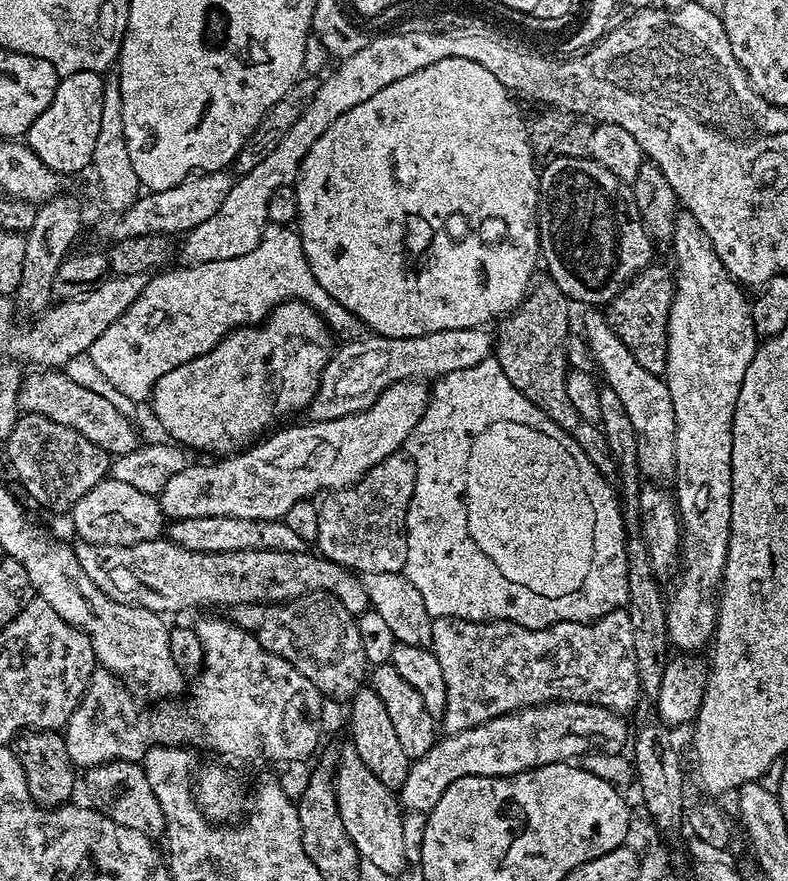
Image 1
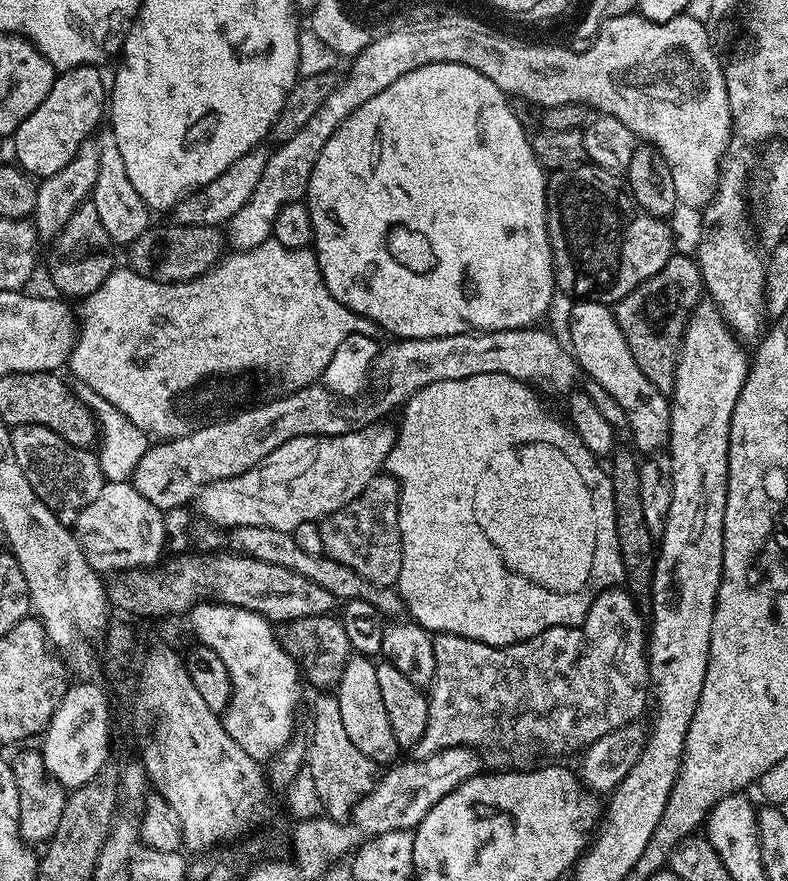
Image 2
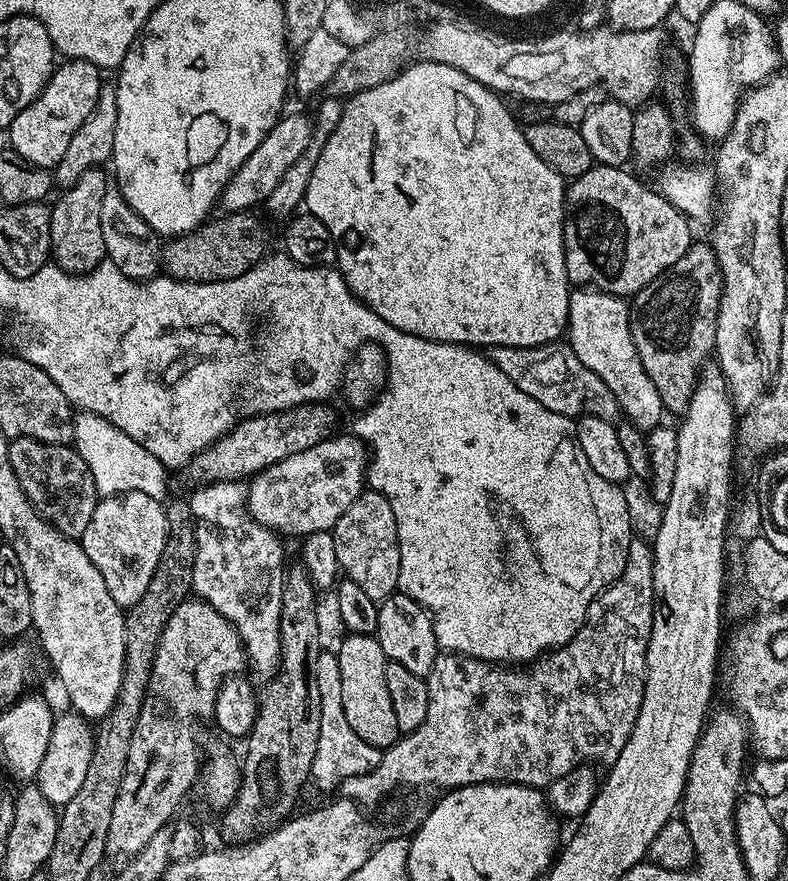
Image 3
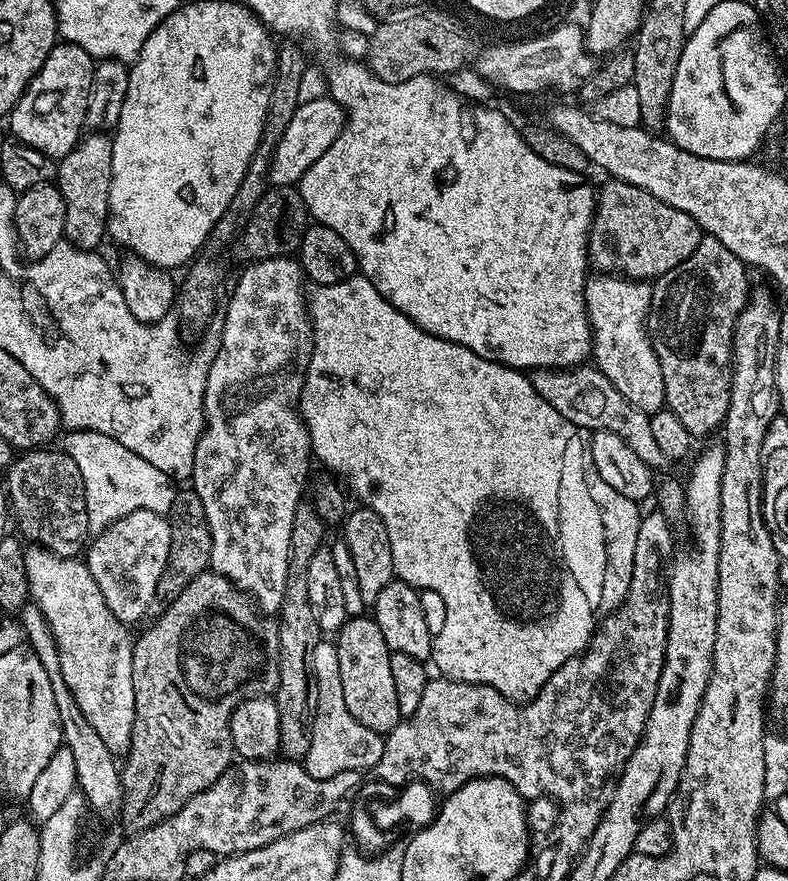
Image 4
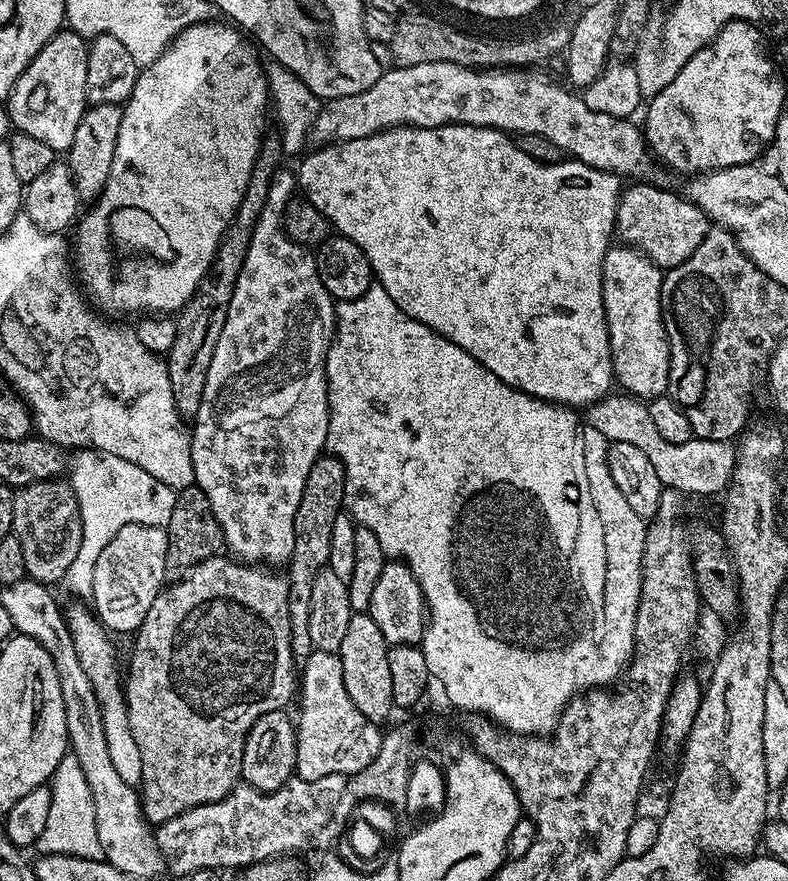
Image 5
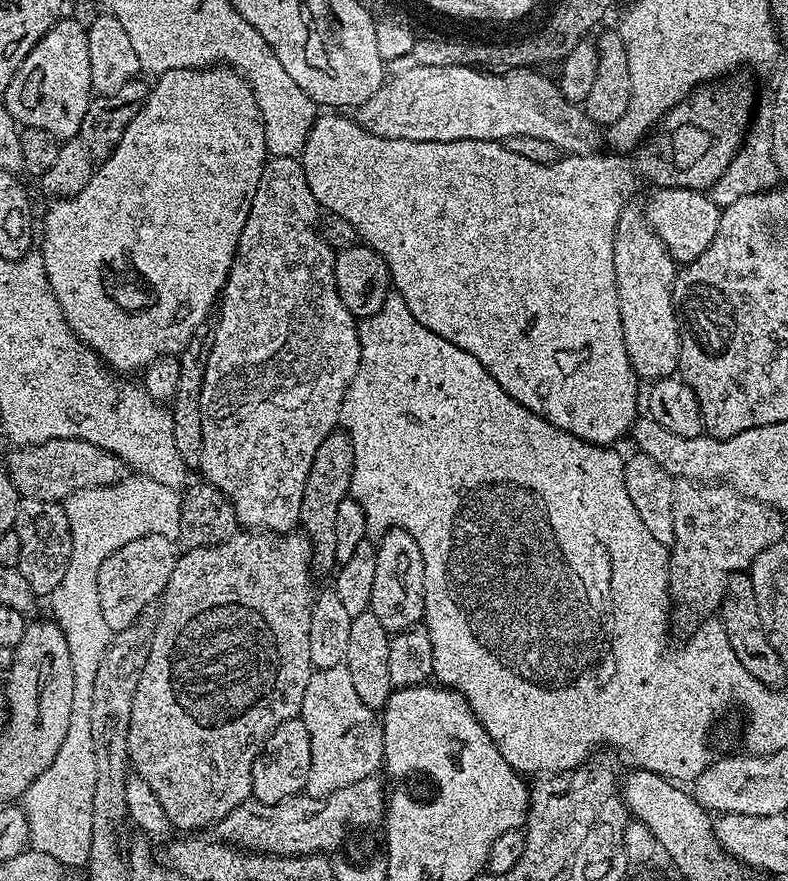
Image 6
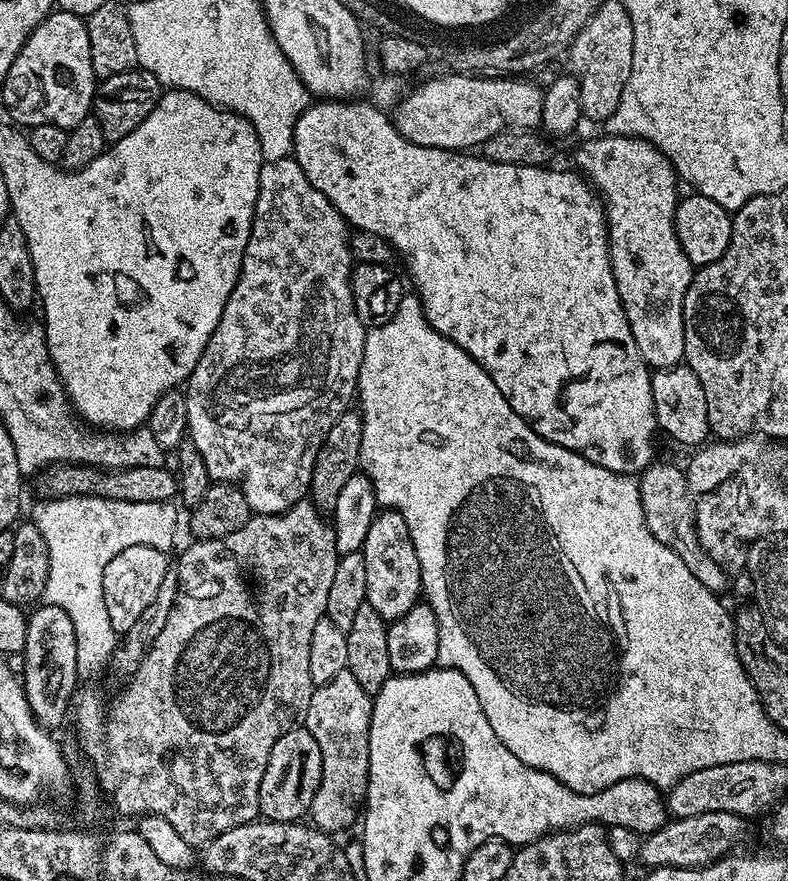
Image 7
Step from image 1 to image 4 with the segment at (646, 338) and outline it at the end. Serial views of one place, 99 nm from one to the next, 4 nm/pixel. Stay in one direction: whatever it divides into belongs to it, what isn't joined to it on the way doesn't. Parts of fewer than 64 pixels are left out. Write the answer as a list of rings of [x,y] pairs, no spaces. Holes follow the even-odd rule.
[[[701,235],[698,246],[690,258],[686,258],[674,270],[657,276],[652,284],[652,297],[648,307],[648,337],[662,368],[664,402],[693,438],[708,436],[719,429],[726,418],[730,406],[730,386],[732,385],[732,335],[736,319],[748,305],[750,287],[748,272],[743,260],[739,260],[718,238]]]

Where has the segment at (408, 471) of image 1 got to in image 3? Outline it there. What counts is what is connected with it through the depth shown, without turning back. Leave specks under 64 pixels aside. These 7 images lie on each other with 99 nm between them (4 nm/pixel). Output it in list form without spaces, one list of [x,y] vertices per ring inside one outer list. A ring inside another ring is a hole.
[[[365,490],[360,497],[338,518],[331,530],[334,551],[338,554],[341,573],[347,579],[358,582],[374,601],[382,601],[399,589],[400,547],[398,530],[394,522],[394,510],[381,492]]]

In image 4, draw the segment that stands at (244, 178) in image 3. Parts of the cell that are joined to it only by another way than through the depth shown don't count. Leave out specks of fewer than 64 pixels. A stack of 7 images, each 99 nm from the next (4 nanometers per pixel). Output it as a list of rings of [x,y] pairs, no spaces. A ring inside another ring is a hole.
[[[327,94],[314,102],[300,103],[294,110],[294,118],[290,118],[290,126],[286,126],[286,134],[282,134],[282,142],[278,142],[276,147],[276,155],[268,169],[269,181],[276,186],[299,185],[306,170],[310,170],[310,166],[314,166],[314,162],[318,162],[318,158],[330,150],[330,146],[334,146],[334,138],[342,134],[345,119],[345,105]]]

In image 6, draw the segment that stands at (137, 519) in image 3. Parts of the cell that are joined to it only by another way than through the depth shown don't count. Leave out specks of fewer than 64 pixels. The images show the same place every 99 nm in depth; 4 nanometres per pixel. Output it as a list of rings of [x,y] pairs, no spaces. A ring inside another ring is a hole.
[[[143,536],[134,538],[134,542],[126,542],[126,546],[114,550],[114,554],[102,562],[98,570],[98,598],[102,618],[106,618],[106,626],[110,626],[112,633],[126,630],[126,626],[130,626],[130,622],[142,614],[144,607],[163,593],[178,555],[177,549],[172,547],[173,541],[164,536]]]

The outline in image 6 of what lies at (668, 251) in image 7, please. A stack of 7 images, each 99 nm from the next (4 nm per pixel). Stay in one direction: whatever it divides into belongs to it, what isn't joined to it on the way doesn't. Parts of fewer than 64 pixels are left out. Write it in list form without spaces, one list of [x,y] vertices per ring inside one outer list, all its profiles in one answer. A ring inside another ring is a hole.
[[[625,207],[614,234],[616,289],[630,366],[641,381],[651,382],[677,375],[680,366],[680,324],[672,301],[678,264],[648,225],[643,211],[632,207]]]

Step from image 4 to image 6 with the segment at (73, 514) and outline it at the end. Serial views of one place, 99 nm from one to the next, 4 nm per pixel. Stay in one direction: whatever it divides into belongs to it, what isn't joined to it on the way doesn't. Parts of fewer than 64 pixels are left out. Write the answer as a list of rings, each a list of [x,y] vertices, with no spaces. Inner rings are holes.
[[[21,499],[16,506],[15,527],[22,542],[22,558],[18,565],[20,573],[26,582],[30,582],[30,590],[37,597],[51,597],[58,582],[62,582],[62,574],[66,574],[72,553],[68,516],[64,512],[63,503]]]

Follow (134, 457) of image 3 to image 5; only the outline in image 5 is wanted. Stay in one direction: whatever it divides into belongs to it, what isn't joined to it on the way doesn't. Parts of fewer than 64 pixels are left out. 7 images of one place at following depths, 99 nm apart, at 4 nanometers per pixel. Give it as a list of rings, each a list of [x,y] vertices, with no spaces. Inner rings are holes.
[[[81,448],[70,460],[70,483],[76,491],[76,501],[82,522],[82,546],[78,546],[78,558],[70,562],[70,570],[64,575],[63,583],[69,584],[76,592],[91,593],[94,582],[94,562],[98,554],[122,530],[122,526],[145,524],[167,529],[170,514],[174,510],[176,492],[158,482],[151,474],[146,474],[142,466],[118,458],[118,454],[108,454],[97,448]]]

